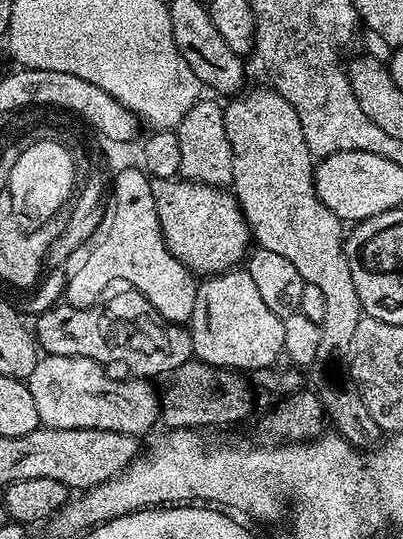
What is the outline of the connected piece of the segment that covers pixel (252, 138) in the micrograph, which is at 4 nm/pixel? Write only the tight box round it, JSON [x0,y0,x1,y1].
[224,86,381,449]

